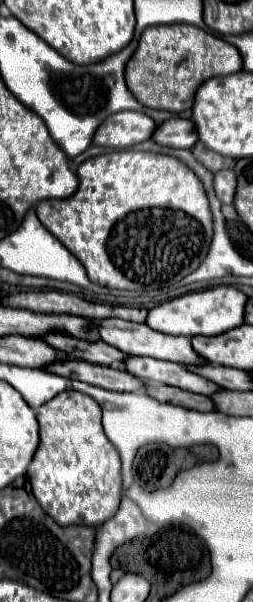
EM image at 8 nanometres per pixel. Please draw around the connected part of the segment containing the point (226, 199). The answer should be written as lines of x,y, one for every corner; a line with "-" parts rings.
223,169
223,171
215,171
215,195
219,201
223,201
225,205
233,203
233,195
235,195
235,173
231,169

